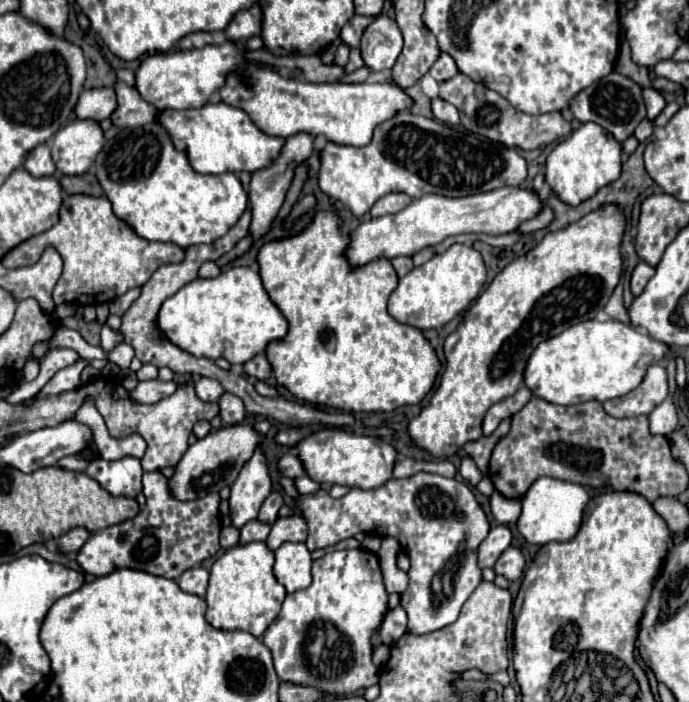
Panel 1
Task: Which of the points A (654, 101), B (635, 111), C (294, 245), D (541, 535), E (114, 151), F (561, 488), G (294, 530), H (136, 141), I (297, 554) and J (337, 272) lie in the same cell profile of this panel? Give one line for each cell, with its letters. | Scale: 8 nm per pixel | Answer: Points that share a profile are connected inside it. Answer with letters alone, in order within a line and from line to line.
A
B
C J
D F
E H
G
I

